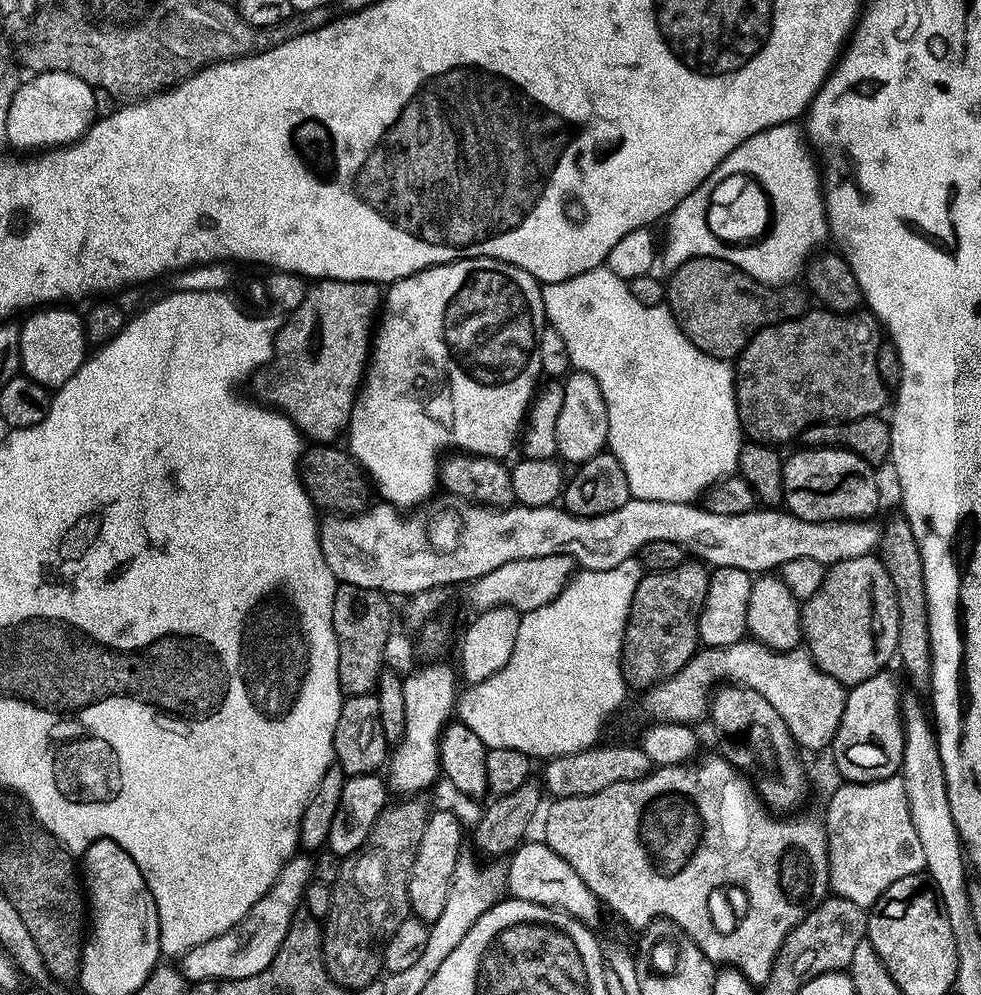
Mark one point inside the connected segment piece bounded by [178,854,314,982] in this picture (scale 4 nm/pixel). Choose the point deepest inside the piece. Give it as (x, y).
(244, 952)

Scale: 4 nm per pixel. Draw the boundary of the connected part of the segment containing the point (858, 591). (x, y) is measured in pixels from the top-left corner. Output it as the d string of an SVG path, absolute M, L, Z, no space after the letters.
M879 555L850 558L831 565L817 592L803 601L800 630L806 651L816 667L839 684L861 684L881 671L882 664L876 657L876 636L872 633L872 591L879 584L888 584L888 572Z

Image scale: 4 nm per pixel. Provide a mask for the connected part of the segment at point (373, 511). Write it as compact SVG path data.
M628 498L609 512L597 516L575 516L563 506L489 508L482 504L474 504L470 500L447 499L421 507L412 514L417 516L405 514L396 505L387 502L373 503L364 511L355 514L325 515L325 520L323 517L318 527L326 564L330 566L339 583L377 588L379 592L389 594L430 592L443 589L443 584L467 585L490 574L490 570L498 570L498 566L506 566L506 562L539 556L567 556L569 561L576 563L577 560L581 569L605 572L633 559L647 544L659 540L683 544L689 553L698 551L700 544L704 544L703 559L709 565L716 568L728 567L728 524L724 524L724 560L720 560L720 520L716 520L716 512L705 510L703 507L695 508L697 505L692 502L671 504L665 500Z

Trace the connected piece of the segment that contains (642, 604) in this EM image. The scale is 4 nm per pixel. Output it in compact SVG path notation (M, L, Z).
M685 562L669 572L648 572L641 579L632 599L632 608L628 611L624 645L620 648L620 669L629 685L637 684L640 690L647 690L663 680L669 680L675 672L681 672L686 662L690 662L690 658L698 651L696 622L700 619L700 609L708 597L710 579L709 569L703 563L700 564Z

